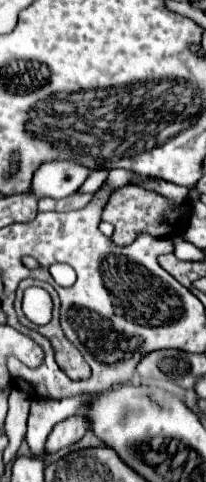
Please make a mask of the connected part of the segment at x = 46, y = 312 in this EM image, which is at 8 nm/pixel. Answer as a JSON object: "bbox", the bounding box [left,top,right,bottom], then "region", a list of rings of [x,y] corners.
{"bbox":[22,286,52,326],"region":[[[36,286],[28,288],[24,292],[22,310],[30,322],[42,326],[42,324],[50,322],[50,318],[52,318],[52,298],[42,288],[36,288]]]}

